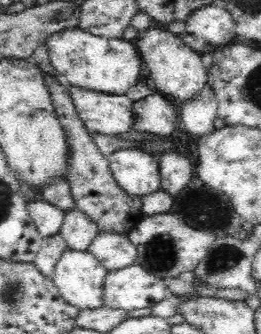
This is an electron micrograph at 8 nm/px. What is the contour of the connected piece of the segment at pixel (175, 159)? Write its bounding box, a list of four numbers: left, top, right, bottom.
[157,151,192,196]

